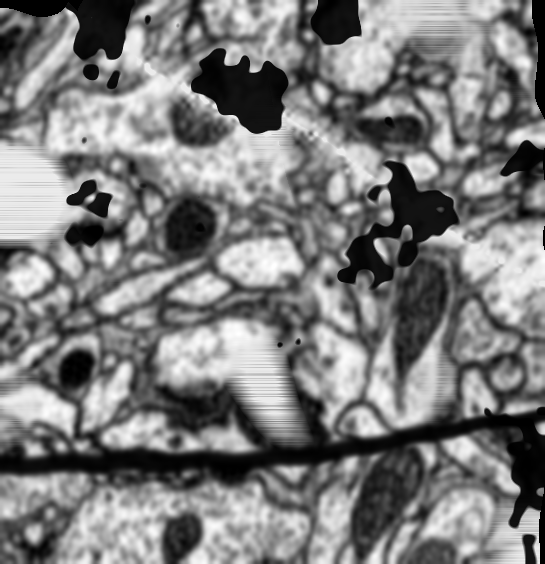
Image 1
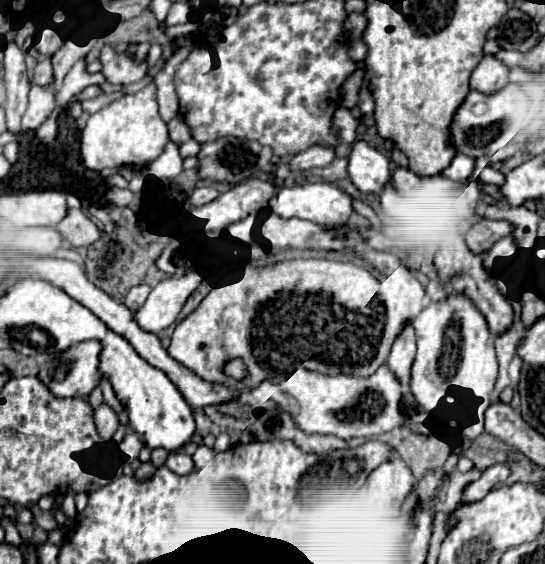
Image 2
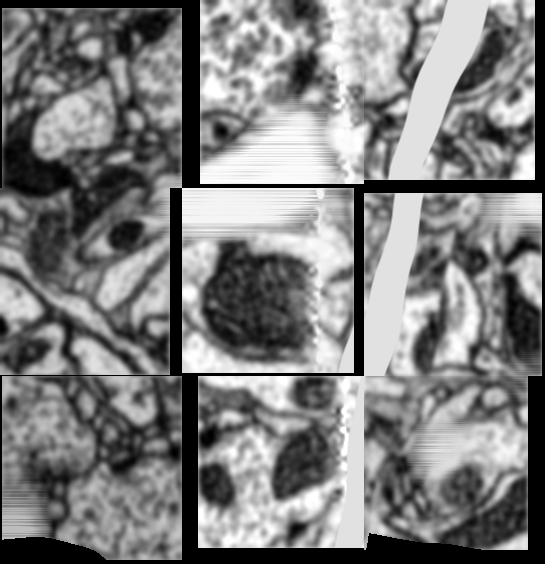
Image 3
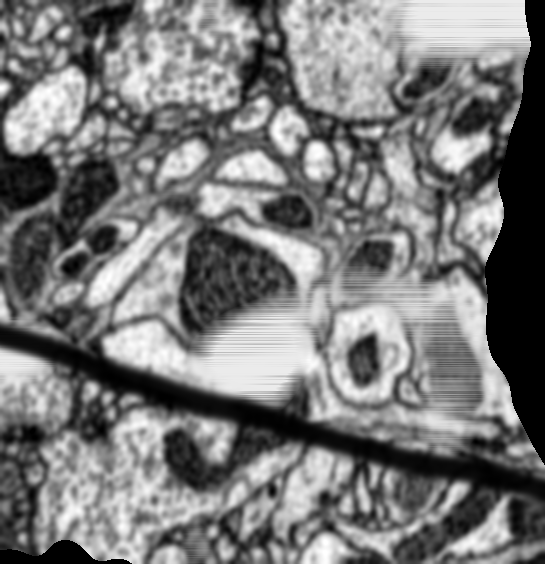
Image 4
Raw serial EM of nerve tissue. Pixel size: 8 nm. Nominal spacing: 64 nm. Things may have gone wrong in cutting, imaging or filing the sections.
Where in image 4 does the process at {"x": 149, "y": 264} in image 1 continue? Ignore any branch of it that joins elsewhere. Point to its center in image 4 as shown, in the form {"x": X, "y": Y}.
{"x": 147, "y": 165}

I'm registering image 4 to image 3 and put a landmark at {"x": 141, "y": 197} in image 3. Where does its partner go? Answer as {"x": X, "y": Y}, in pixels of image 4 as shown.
{"x": 127, "y": 197}

